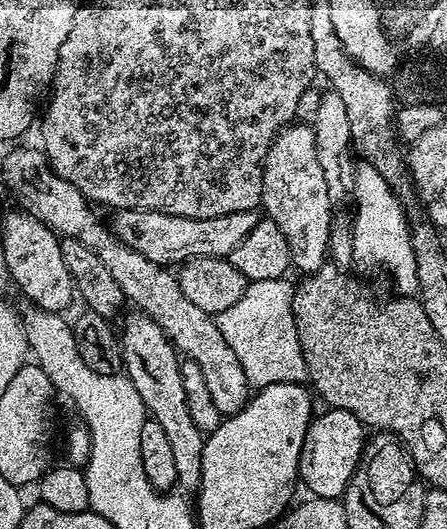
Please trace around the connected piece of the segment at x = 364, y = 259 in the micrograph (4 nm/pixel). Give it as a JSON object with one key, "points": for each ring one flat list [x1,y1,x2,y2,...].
{"points":[[363,160,356,163,353,197,356,198,356,215,350,221,352,232,352,260,364,270,376,270,381,266,396,281,401,295,412,296,418,291,418,276,414,268,414,248,410,218,404,215,405,203,393,194,390,184,374,164]]}

